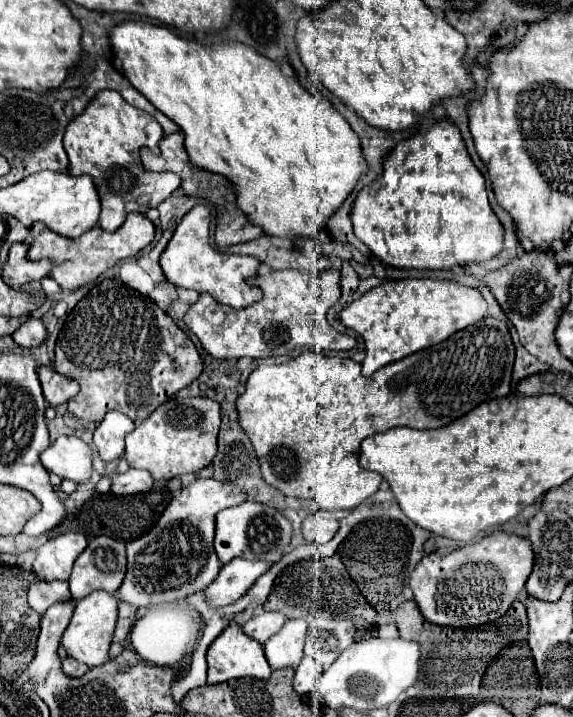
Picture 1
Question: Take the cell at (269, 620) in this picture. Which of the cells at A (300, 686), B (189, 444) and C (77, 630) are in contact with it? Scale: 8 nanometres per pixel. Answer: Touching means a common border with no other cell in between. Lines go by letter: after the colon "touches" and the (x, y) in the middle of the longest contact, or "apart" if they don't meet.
A: apart
B: apart
C: apart

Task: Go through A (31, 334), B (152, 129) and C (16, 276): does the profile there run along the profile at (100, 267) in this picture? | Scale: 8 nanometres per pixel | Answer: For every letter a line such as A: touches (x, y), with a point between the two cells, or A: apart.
A: apart
B: touches (122, 223)
C: touches (40, 259)

